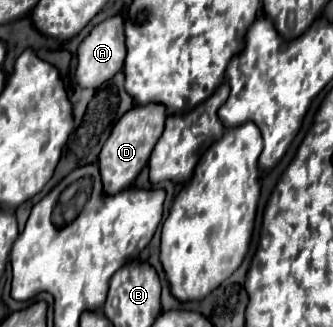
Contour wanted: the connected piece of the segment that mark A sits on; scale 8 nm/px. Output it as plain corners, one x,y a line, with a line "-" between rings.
111,16
97,24
91,34
79,44
77,50
77,82
81,88
95,88
101,86
103,82
111,80
125,62
125,34
123,34
123,18
121,16

